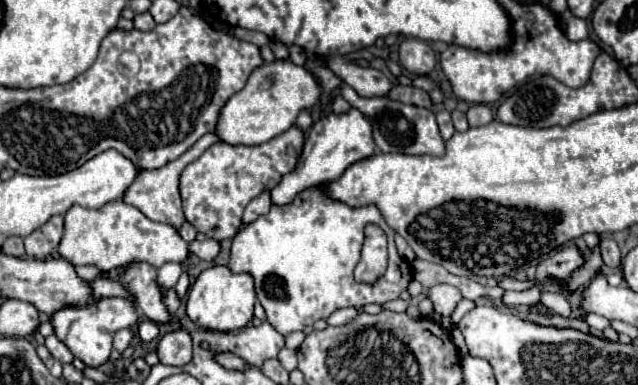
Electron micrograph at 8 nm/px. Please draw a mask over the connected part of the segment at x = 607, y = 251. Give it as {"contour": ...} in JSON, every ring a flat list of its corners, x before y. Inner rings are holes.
{"contour":[[603,236,601,238,601,258,603,262,609,266,609,268,619,268,621,264,621,252,619,252,619,246,613,238,609,236]]}

